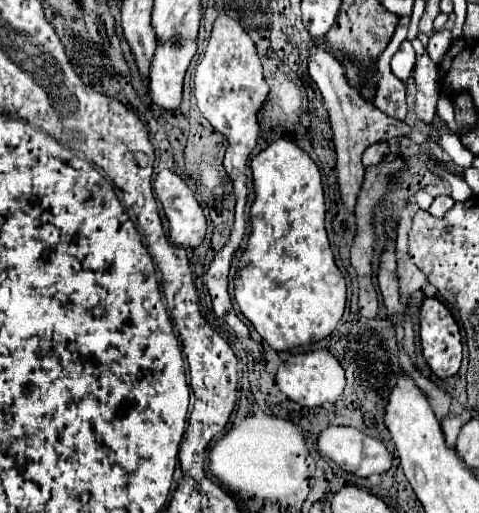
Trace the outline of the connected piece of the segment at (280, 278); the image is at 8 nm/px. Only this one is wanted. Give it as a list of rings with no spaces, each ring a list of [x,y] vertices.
[[[275,140],[271,146],[267,146],[263,152],[259,152],[253,160],[251,160],[251,170],[253,170],[253,184],[255,184],[255,202],[251,206],[251,236],[249,236],[249,242],[247,242],[247,248],[241,256],[241,262],[239,262],[239,278],[235,280],[233,288],[235,288],[235,302],[241,310],[241,314],[255,326],[255,330],[259,332],[259,336],[277,352],[283,352],[283,350],[291,350],[291,348],[297,348],[297,346],[305,346],[309,342],[317,342],[317,340],[323,340],[327,338],[335,326],[339,324],[341,316],[343,316],[343,310],[345,310],[345,290],[347,290],[347,284],[345,284],[345,278],[343,274],[339,272],[339,268],[335,266],[335,260],[333,260],[333,254],[331,254],[331,248],[329,248],[329,240],[327,240],[327,232],[325,232],[325,226],[323,226],[323,220],[325,220],[325,200],[323,200],[323,186],[321,186],[321,174],[319,174],[319,168],[315,166],[315,162],[309,158],[309,154],[305,154],[297,144],[289,142],[289,140]]]

